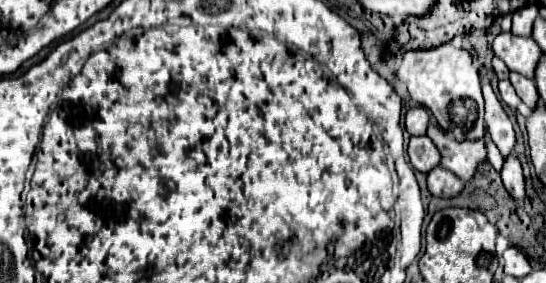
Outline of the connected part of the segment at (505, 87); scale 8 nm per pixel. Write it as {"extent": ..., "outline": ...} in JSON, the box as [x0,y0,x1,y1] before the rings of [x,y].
{"extent":[498,80,522,108],"outline":[[[500,80],[498,88],[500,88],[500,96],[502,96],[502,100],[504,100],[510,108],[518,108],[518,106],[522,104],[522,100],[518,98],[518,94],[516,94],[514,86],[510,84],[510,80]]]}

